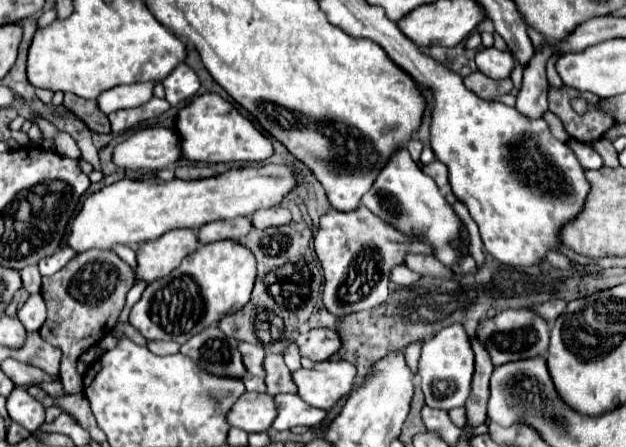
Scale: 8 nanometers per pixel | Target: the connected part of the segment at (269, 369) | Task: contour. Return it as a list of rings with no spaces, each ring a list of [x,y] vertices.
[[[270,354],[264,358],[264,372],[266,372],[266,392],[276,396],[282,392],[296,392],[296,386],[290,378],[290,370],[286,368],[282,354]]]

